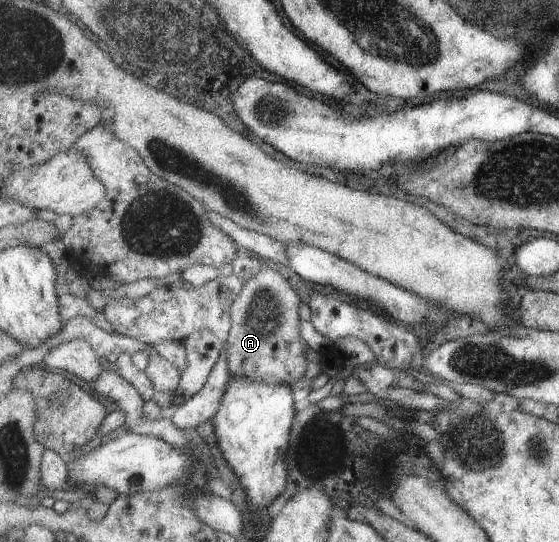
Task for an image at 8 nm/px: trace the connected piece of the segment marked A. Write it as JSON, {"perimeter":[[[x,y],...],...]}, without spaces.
{"perimeter":[[[266,265],[247,282],[242,288],[242,293],[231,305],[232,329],[225,338],[228,346],[229,372],[236,377],[244,377],[248,381],[262,381],[266,385],[290,385],[293,387],[298,379],[304,378],[304,373],[308,369],[308,363],[315,358],[310,351],[308,344],[300,335],[300,317],[298,317],[298,307],[303,303],[294,293],[292,285],[288,283],[286,277],[282,277],[277,270]]]}

